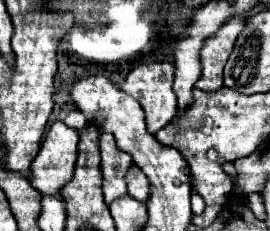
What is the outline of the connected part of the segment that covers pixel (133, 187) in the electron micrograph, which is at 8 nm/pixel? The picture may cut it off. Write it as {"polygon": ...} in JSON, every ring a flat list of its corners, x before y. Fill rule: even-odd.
{"polygon":[[132,165,132,171,128,171,126,175,126,183,128,183,128,195,146,203,150,197,150,183,146,179,146,175,140,171,140,167]]}

